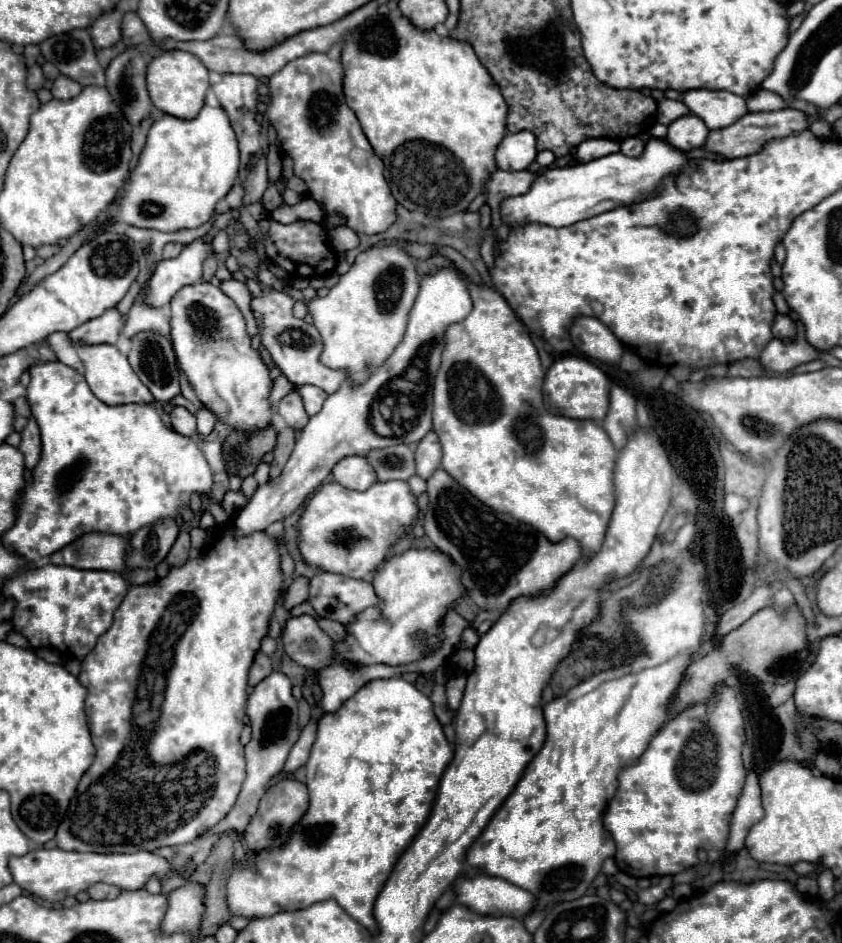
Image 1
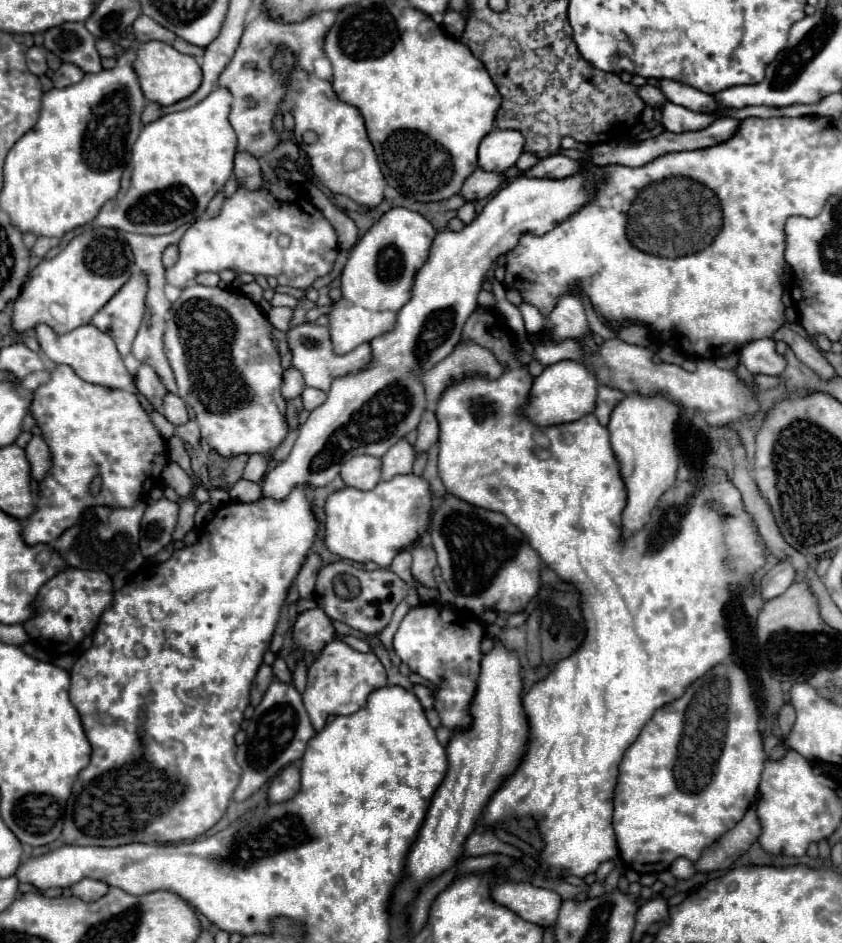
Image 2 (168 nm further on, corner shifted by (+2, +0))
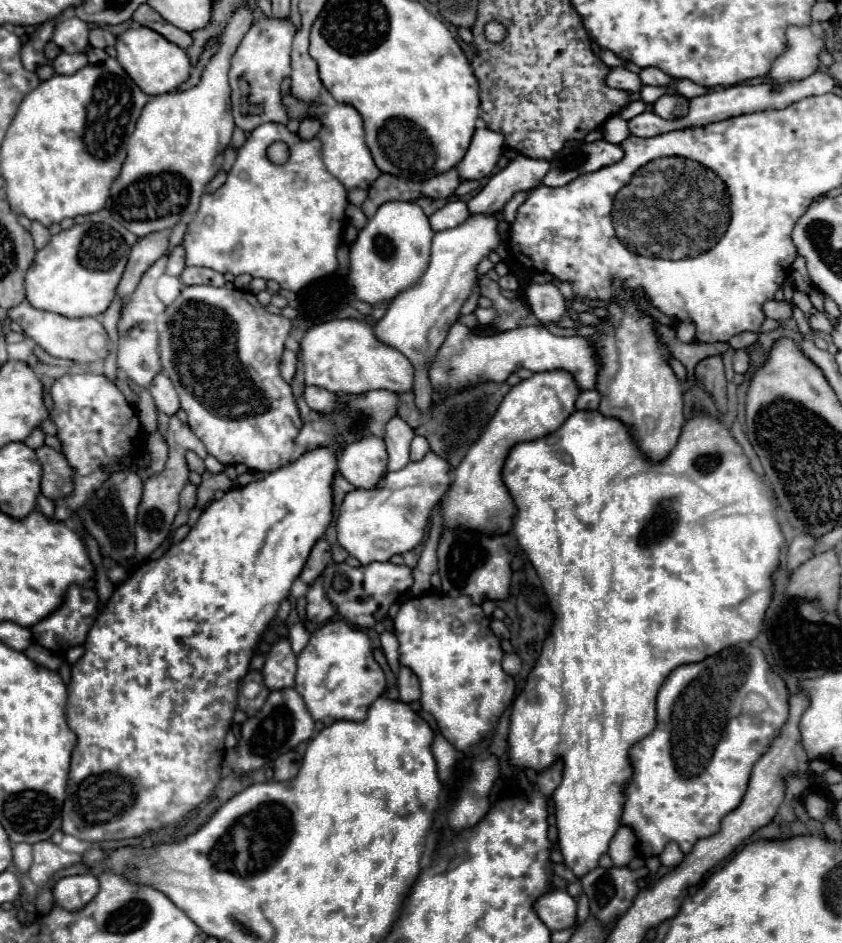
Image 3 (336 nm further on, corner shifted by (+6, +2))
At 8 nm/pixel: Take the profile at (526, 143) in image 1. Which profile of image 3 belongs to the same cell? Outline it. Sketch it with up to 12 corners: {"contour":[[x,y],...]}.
{"contour":[[479,128],[457,164],[463,180],[489,176],[497,166],[505,136]]}

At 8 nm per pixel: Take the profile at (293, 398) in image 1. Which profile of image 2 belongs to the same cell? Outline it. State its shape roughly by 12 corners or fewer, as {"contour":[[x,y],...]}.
{"contour":[[297,368],[283,374],[283,396],[291,400],[305,388]]}

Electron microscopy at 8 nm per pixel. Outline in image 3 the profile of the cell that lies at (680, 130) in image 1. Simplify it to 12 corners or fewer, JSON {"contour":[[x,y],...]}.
{"contour":[[661,96],[653,104],[665,120],[689,112],[685,96]]}

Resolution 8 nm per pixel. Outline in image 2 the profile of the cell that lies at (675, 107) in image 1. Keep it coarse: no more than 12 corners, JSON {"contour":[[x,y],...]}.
{"contour":[[651,84],[639,86],[637,94],[649,106],[663,106],[667,98]]}

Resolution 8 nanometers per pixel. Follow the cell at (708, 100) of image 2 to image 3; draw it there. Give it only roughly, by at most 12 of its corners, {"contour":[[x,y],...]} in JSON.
{"contour":[[643,68],[639,76],[647,86],[669,86],[669,78],[659,68]]}

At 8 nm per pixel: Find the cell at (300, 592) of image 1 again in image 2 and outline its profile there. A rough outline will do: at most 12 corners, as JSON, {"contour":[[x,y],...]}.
{"contour":[[311,552],[295,580],[301,598],[313,598],[321,556]]}

